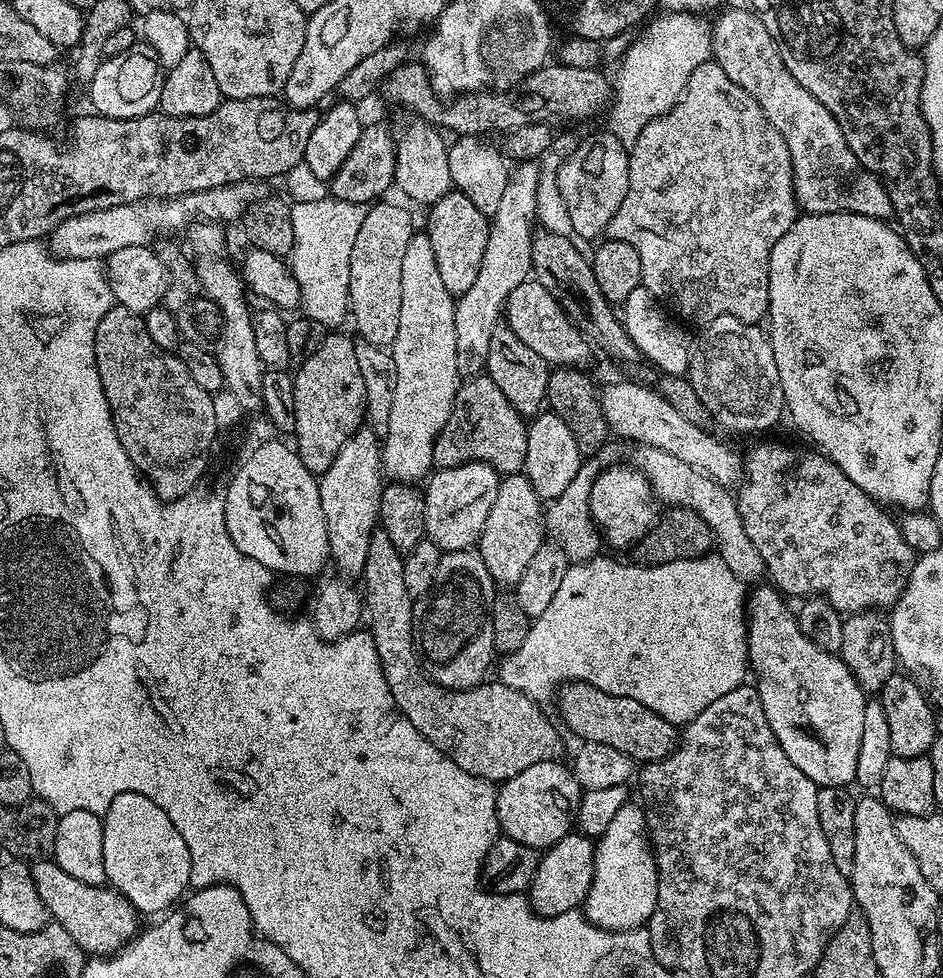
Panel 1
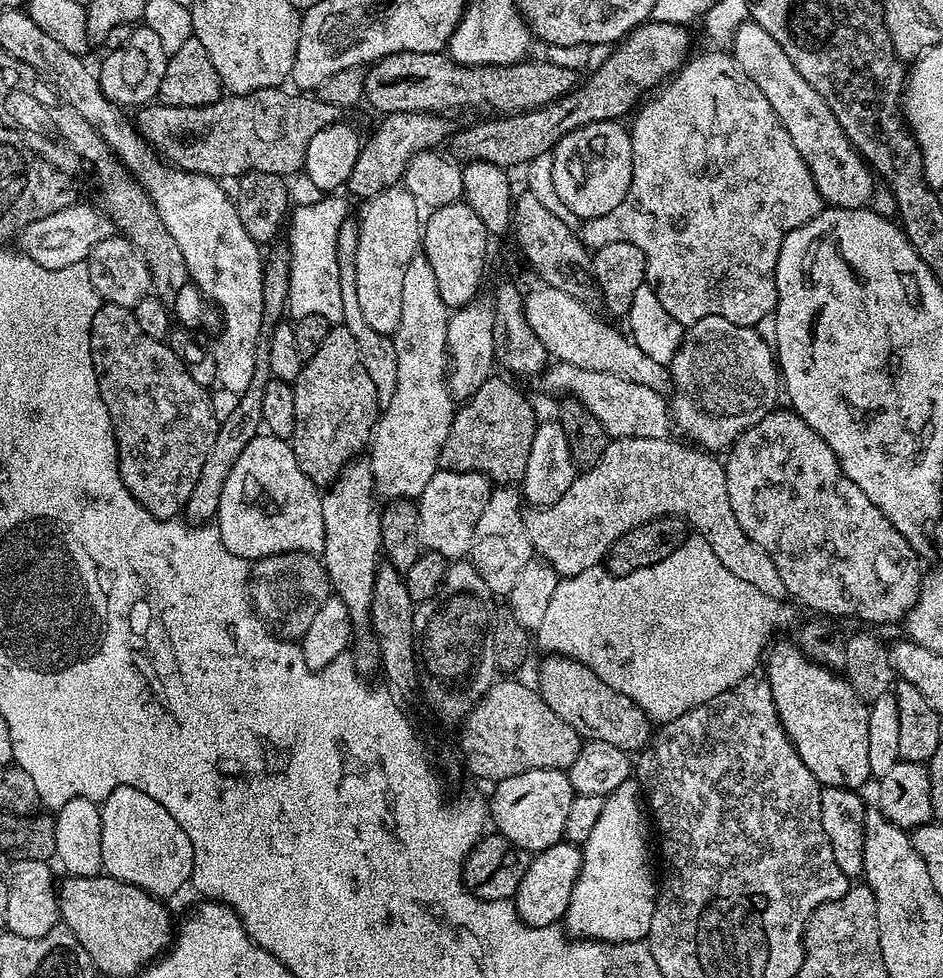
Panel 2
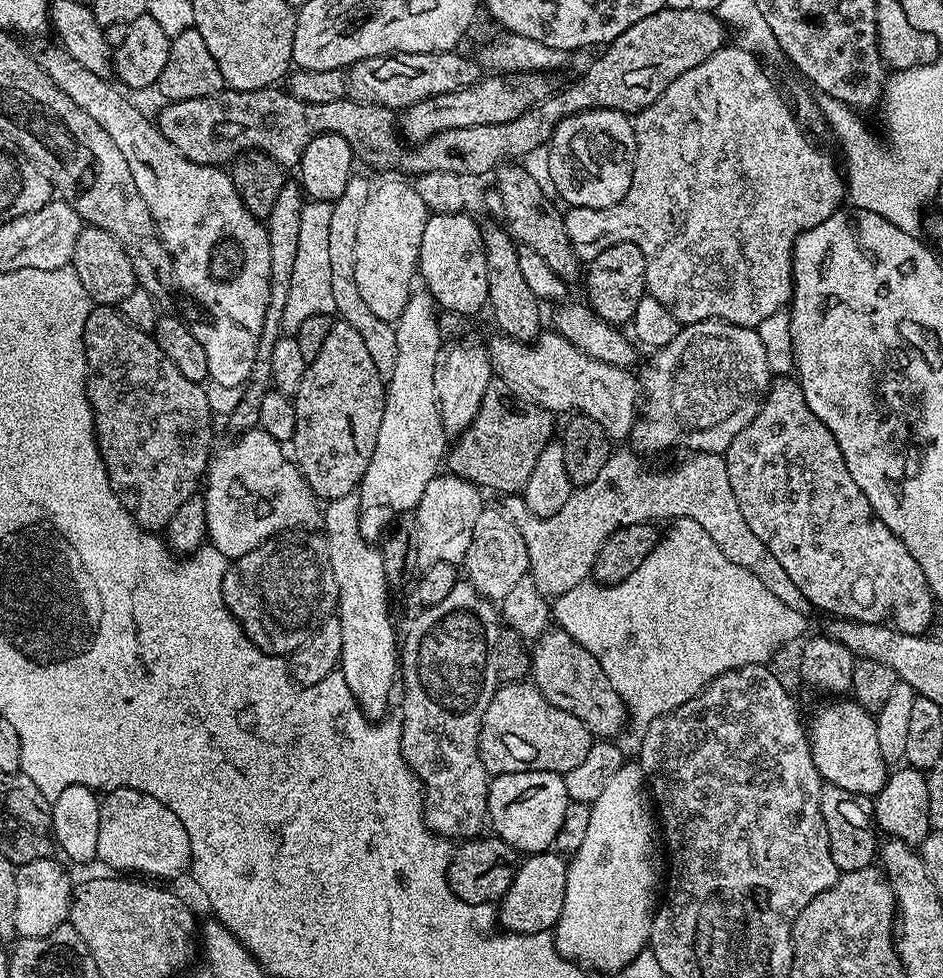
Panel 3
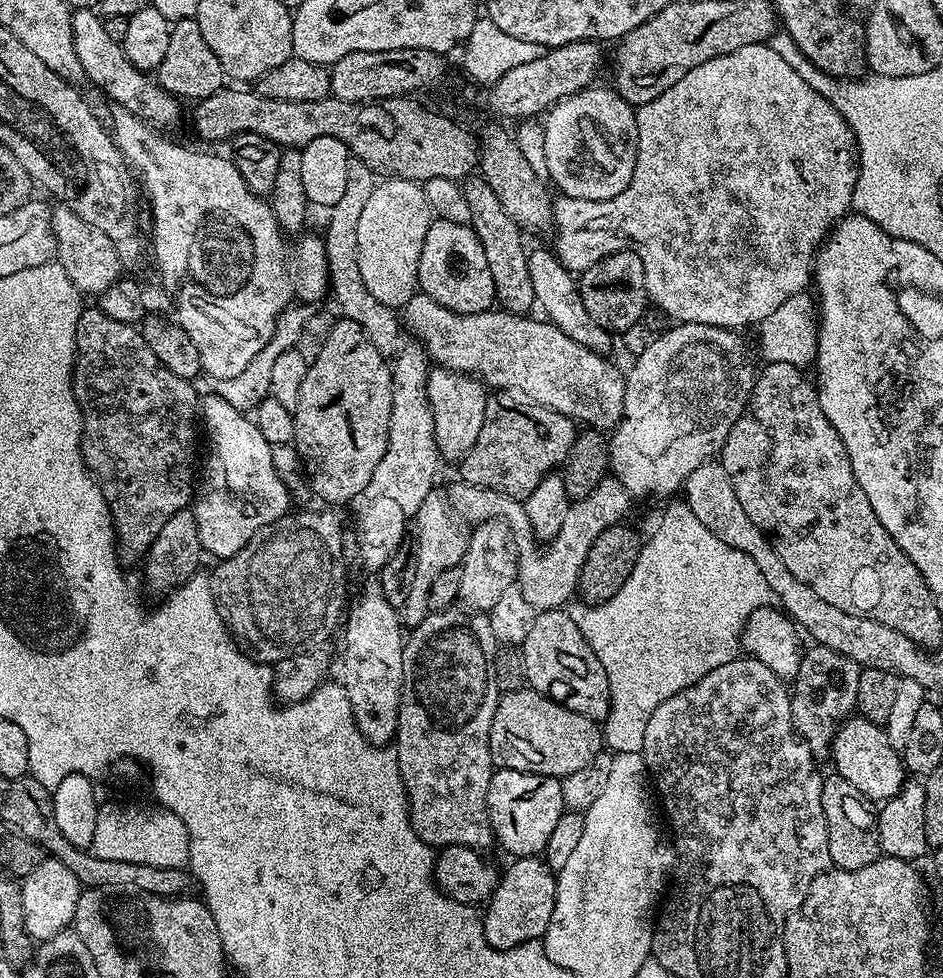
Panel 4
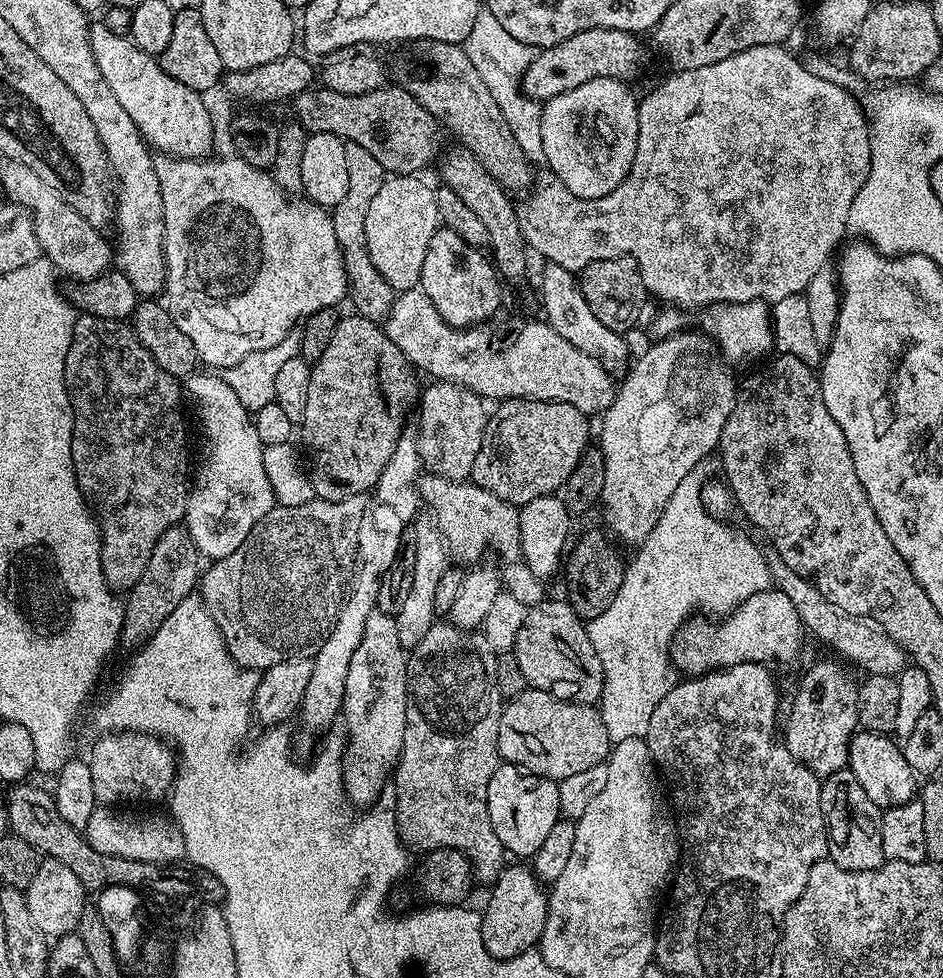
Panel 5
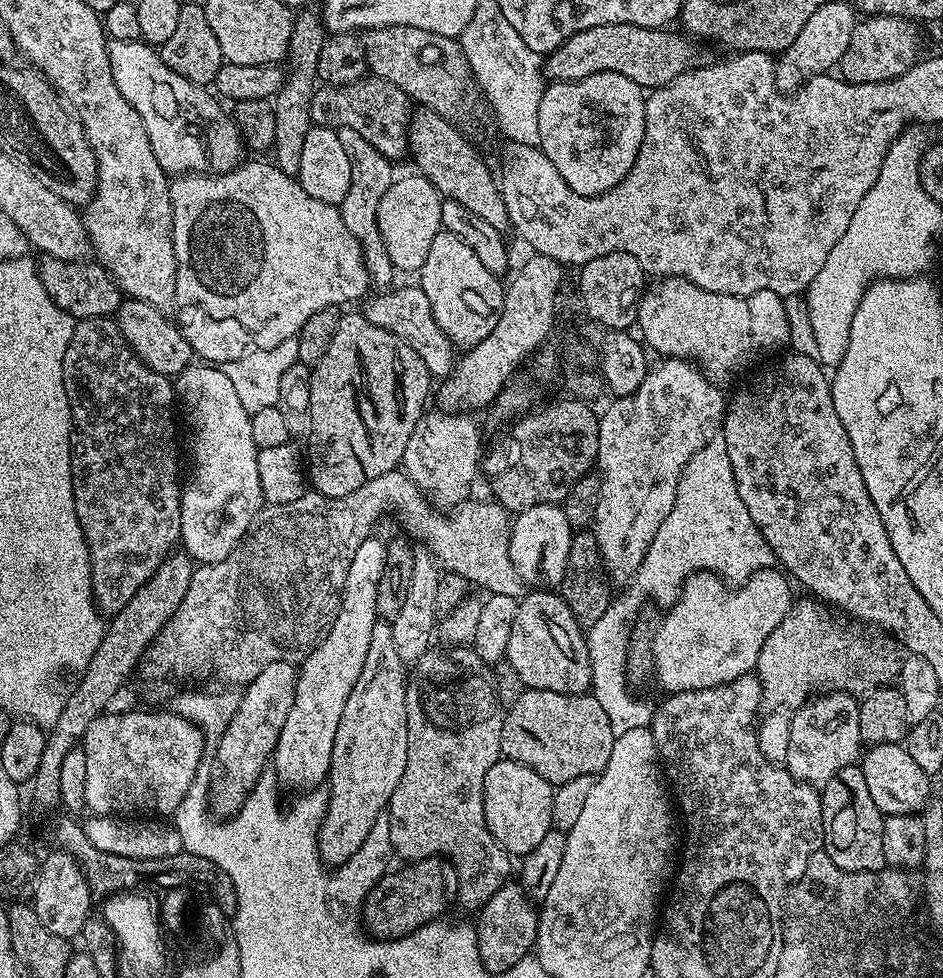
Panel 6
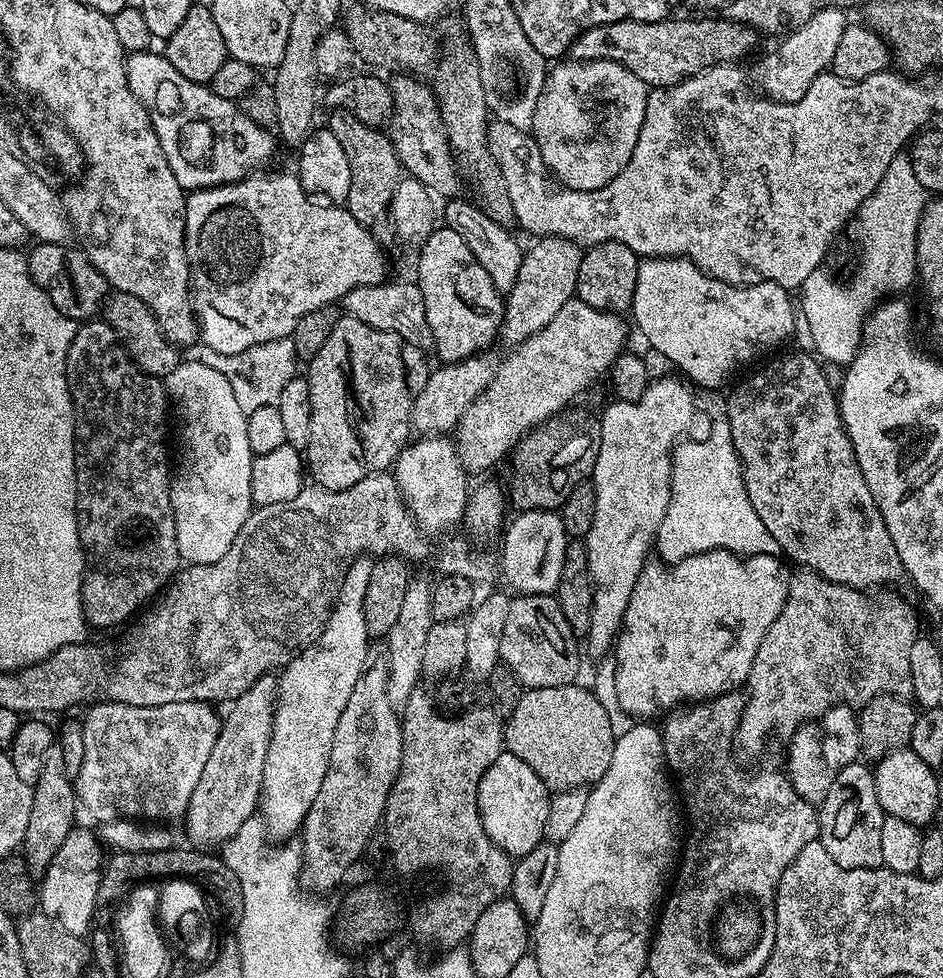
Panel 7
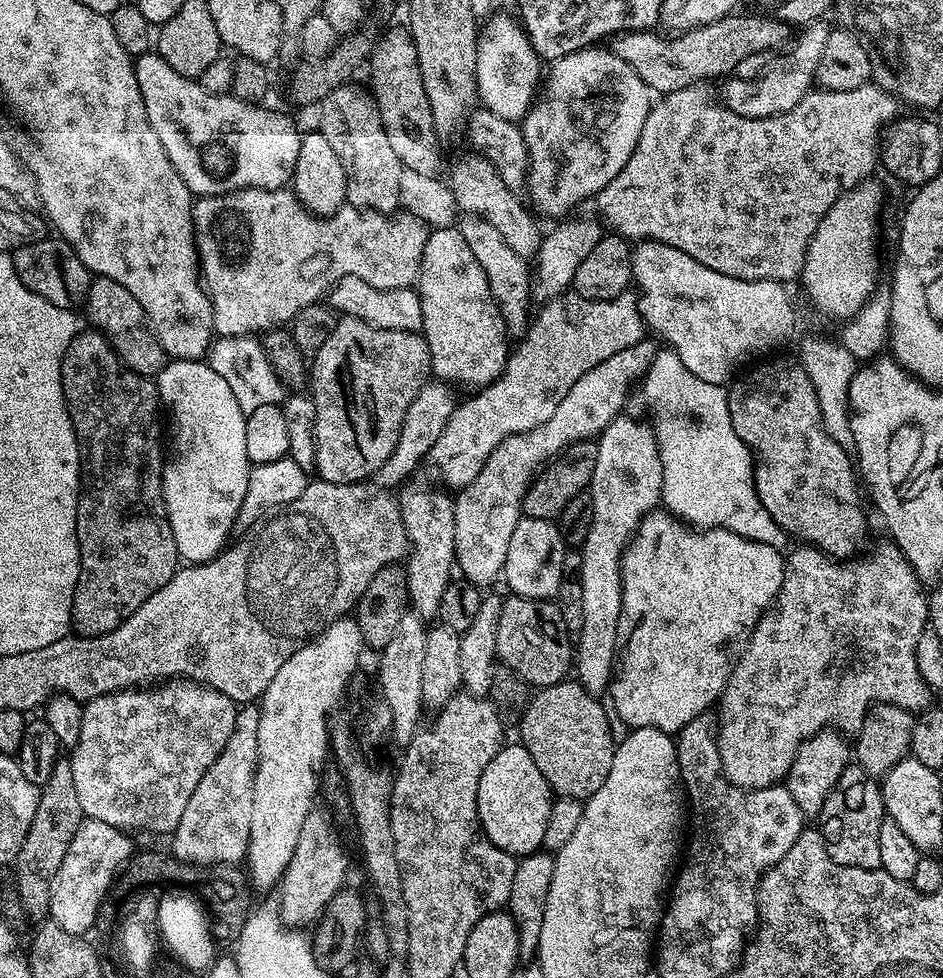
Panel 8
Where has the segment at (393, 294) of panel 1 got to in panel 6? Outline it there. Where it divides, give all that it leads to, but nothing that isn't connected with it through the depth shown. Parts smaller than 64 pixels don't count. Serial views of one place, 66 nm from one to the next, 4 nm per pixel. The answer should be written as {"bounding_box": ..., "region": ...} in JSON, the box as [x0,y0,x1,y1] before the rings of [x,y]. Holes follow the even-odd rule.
{"bounding_box":[376,174,442,273],"region":[[[419,174],[393,179],[390,190],[382,194],[382,202],[378,202],[378,218],[376,225],[384,240],[384,249],[390,258],[393,269],[397,273],[419,273],[426,262],[426,254],[430,250],[430,242],[442,230],[442,206],[439,190]]]}

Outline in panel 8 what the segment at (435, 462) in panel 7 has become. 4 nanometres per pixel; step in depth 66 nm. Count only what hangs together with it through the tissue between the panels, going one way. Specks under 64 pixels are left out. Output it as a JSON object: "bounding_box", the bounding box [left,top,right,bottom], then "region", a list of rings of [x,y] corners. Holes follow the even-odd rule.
{"bounding_box":[398,488,456,622],"region":[[[408,488],[399,493],[398,503],[404,525],[408,531],[410,551],[406,557],[406,571],[408,573],[408,603],[411,611],[417,616],[424,617],[425,621],[432,622],[439,617],[442,606],[442,594],[446,586],[454,578],[456,562],[456,547],[454,546],[454,503],[453,497],[447,491],[436,488]]]}

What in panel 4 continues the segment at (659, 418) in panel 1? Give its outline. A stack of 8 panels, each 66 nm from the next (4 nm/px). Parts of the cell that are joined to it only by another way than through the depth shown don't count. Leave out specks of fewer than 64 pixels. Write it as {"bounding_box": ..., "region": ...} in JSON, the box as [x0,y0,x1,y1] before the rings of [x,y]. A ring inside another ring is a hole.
{"bounding_box":[406,294,626,430],"region":[[[423,294],[410,298],[410,302],[406,305],[407,312],[407,331],[409,328],[416,335],[413,337],[424,345],[428,359],[433,365],[449,368],[455,372],[466,372],[469,376],[483,380],[489,389],[499,390],[504,394],[525,392],[528,395],[525,397],[531,403],[558,410],[570,417],[573,422],[579,422],[584,426],[591,426],[597,430],[611,430],[619,424],[624,413],[626,398],[625,373],[619,372],[608,361],[610,359],[607,355],[600,355],[594,350],[587,349],[586,346],[579,345],[548,320],[544,318],[528,320],[532,318],[503,310],[489,310],[463,316]]]}

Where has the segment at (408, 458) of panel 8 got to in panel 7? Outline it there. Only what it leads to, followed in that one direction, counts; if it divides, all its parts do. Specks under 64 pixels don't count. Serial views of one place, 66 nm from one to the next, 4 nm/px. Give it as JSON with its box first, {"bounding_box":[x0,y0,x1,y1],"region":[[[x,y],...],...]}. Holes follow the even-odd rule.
{"bounding_box":[412,354,494,437],"region":[[[477,354],[469,356],[466,360],[459,360],[456,364],[433,367],[429,371],[428,381],[426,386],[422,386],[422,394],[416,399],[416,411],[412,417],[412,426],[417,437],[448,434],[455,429],[462,414],[466,414],[474,400],[490,386],[494,364],[486,357],[487,355]]]}

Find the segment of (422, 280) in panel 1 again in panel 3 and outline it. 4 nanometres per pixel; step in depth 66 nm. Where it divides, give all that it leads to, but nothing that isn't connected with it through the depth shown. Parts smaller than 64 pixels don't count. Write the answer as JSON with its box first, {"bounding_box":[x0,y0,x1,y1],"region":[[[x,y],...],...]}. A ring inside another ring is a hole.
{"bounding_box":[358,290,446,542],"region":[[[413,290],[394,324],[398,359],[394,374],[386,380],[382,426],[378,426],[374,458],[370,458],[370,466],[358,489],[360,529],[362,538],[369,542],[379,541],[401,516],[415,509],[422,498],[422,490],[430,486],[446,460],[446,433],[438,394],[434,394],[434,362],[438,362],[442,347],[436,312],[438,305],[427,290]]]}

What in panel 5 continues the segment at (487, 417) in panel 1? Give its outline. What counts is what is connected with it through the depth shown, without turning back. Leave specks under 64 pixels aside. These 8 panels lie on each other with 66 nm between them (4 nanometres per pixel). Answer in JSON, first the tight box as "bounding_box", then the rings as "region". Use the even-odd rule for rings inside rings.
{"bounding_box":[471,400,594,506],"region":[[[502,400],[491,409],[488,425],[482,438],[482,446],[478,446],[478,454],[474,458],[471,483],[482,486],[482,490],[490,490],[490,494],[498,494],[508,504],[522,506],[526,502],[534,502],[534,498],[542,498],[559,493],[564,487],[566,478],[574,474],[574,466],[589,448],[594,428],[588,425],[589,417],[566,402],[553,400]]]}

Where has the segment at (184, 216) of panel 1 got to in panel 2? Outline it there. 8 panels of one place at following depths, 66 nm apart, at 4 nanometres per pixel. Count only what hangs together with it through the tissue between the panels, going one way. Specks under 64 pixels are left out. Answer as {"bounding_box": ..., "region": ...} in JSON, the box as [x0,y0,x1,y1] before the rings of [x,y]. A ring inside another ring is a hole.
{"bounding_box":[18,202,114,270],"region":[[[77,202],[54,214],[46,214],[46,218],[38,218],[38,222],[30,222],[30,226],[19,229],[18,248],[25,256],[38,262],[38,266],[46,266],[46,270],[62,270],[66,266],[84,264],[90,250],[94,250],[98,242],[112,235],[114,225],[99,207],[91,208],[88,204]]]}

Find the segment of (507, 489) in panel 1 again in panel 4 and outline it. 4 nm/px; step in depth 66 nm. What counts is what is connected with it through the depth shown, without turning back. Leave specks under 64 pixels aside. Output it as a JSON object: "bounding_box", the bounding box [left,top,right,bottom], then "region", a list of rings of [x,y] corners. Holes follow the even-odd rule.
{"bounding_box":[459,520,517,614],"region":[[[487,520],[475,525],[468,537],[468,549],[460,561],[462,586],[459,603],[465,609],[486,614],[498,602],[498,597],[506,594],[506,590],[516,584],[517,545],[509,530],[500,520]]]}

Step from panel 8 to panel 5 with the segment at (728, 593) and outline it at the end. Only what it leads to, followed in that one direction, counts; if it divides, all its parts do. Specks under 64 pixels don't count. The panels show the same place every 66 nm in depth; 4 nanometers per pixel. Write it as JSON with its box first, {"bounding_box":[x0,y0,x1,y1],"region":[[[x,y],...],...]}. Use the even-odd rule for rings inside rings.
{"bounding_box":[672,586,806,678],"region":[[[773,586],[767,592],[759,592],[746,598],[746,602],[742,602],[719,622],[713,622],[708,618],[689,619],[680,627],[680,631],[676,633],[676,638],[672,642],[672,662],[677,673],[688,678],[705,676],[707,672],[715,672],[718,668],[738,666],[742,662],[767,665],[768,660],[777,660],[780,664],[792,664],[800,656],[804,636],[806,637],[806,629],[798,618],[798,610],[794,610],[790,598],[786,598],[784,592]]]}

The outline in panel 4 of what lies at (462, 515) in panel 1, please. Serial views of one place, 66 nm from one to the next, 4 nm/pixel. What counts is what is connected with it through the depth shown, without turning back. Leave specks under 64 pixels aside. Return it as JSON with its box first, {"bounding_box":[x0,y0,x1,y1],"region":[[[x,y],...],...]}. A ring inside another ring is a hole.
{"bounding_box":[402,490,469,629],"region":[[[433,490],[426,494],[422,506],[418,506],[414,517],[414,532],[416,537],[416,565],[414,566],[414,582],[410,586],[410,595],[406,597],[406,602],[402,609],[402,620],[409,629],[414,629],[424,621],[428,615],[428,599],[430,598],[430,586],[434,586],[434,578],[438,574],[444,573],[451,568],[459,568],[460,561],[463,560],[468,549],[469,533],[464,532],[465,525],[461,517],[452,511],[447,495],[443,491]]]}

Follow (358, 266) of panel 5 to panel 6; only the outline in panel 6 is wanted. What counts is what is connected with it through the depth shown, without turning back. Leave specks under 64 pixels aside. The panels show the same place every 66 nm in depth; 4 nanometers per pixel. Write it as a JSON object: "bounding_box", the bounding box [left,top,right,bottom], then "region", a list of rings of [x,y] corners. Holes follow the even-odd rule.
{"bounding_box":[338,128,394,284],"region":[[[340,128],[339,134],[342,138],[342,147],[346,149],[346,158],[350,158],[350,190],[343,202],[338,205],[342,222],[346,222],[346,230],[354,234],[354,238],[364,249],[364,265],[368,267],[369,277],[375,283],[377,280],[378,283],[384,284],[394,276],[394,269],[384,249],[384,240],[380,236],[376,219],[378,202],[382,202],[382,194],[390,190],[394,179],[394,173],[392,173],[394,164],[382,154],[378,154],[378,150],[374,150],[374,146],[370,146],[370,142],[366,142],[366,138],[358,134],[358,130]]]}

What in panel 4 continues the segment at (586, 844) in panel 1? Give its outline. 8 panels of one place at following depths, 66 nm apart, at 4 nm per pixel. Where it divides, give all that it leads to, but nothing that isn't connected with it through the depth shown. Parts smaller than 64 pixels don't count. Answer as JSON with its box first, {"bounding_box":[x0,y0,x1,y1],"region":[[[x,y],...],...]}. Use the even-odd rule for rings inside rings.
{"bounding_box":[482,856,557,950],"region":[[[518,856],[511,862],[508,869],[503,869],[492,899],[482,912],[484,937],[497,950],[510,950],[531,940],[543,941],[550,926],[550,914],[554,914],[557,873],[540,856]]]}

